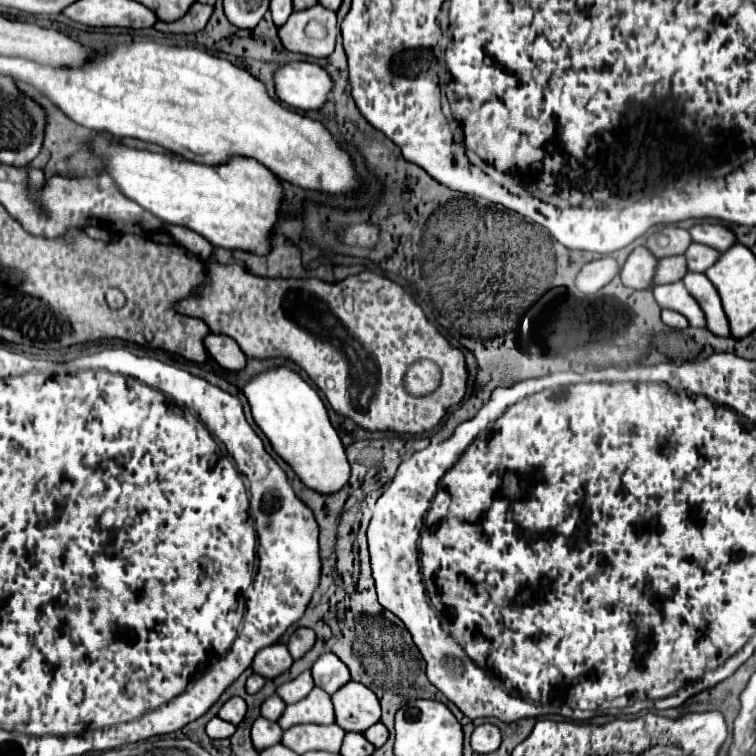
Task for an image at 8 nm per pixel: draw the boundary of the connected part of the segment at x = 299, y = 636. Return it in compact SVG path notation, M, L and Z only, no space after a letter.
M298 628L290 636L290 640L288 640L286 646L288 646L288 652L292 654L292 658L298 660L298 658L302 658L312 648L314 640L316 640L316 636L314 636L314 632L310 628Z

